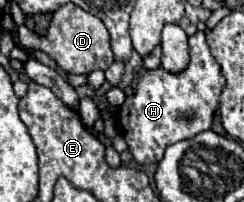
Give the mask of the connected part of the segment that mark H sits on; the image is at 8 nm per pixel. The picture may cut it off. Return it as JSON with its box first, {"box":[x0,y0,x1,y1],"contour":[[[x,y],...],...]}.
{"box":[118,31,224,165],"contour":[[[202,31],[190,37],[190,63],[186,71],[176,75],[164,71],[162,67],[144,71],[140,75],[136,93],[128,97],[118,111],[122,135],[134,161],[140,165],[158,163],[170,143],[194,137],[196,133],[210,129],[222,87],[224,77],[220,73],[220,65],[216,65],[214,57],[210,55]]]}

